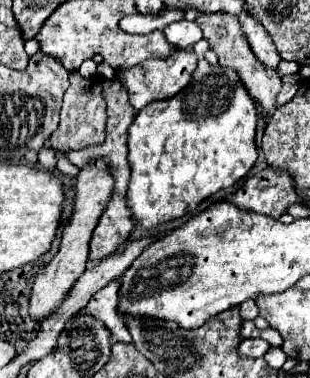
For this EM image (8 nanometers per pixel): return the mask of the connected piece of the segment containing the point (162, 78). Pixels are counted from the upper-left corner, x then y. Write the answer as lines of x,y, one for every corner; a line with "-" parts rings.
175,49
175,53
171,53
171,57
167,57
167,59
147,59
147,61
143,61
143,65
135,65
131,69
121,69
117,73
117,79
127,89
129,103
133,105
133,109
139,111
151,101
169,99
169,97
177,95
191,81
191,75
193,75
195,67
197,67
195,51

